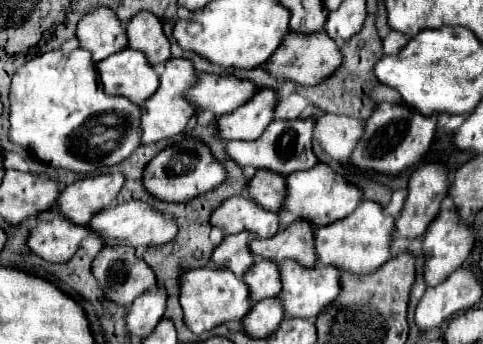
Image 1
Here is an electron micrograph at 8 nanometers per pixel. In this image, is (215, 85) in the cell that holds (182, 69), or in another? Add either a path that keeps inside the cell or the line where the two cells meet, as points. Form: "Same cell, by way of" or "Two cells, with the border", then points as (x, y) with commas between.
Two cells, with the border (195, 111), (195, 108), (191, 107), (191, 104), (188, 104), (186, 99), (183, 99), (183, 93), (195, 83), (200, 73)

